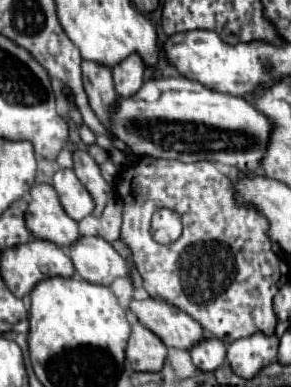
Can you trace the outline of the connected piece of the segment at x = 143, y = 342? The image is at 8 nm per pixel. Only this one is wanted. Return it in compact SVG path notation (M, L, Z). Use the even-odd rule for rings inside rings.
M134 323L126 347L126 361L134 371L160 371L166 361L168 347L144 325Z

